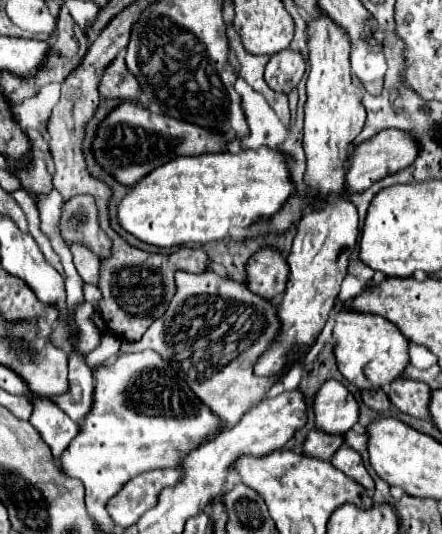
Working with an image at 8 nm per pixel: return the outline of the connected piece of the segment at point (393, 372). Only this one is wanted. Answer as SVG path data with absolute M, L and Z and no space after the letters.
M338 306L336 312L336 326L332 332L336 344L336 362L342 376L352 382L360 390L378 390L392 380L396 380L410 362L408 354L408 340L400 334L400 330L382 316L372 314L358 314L350 308Z

